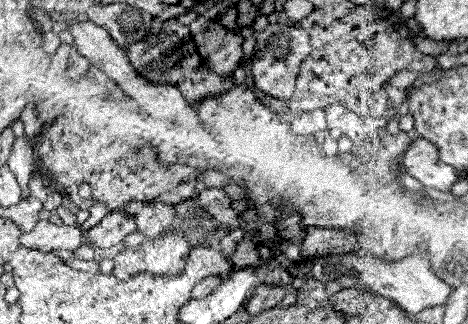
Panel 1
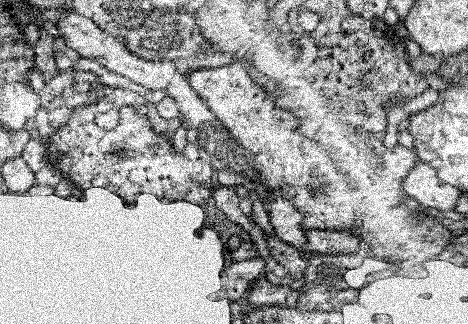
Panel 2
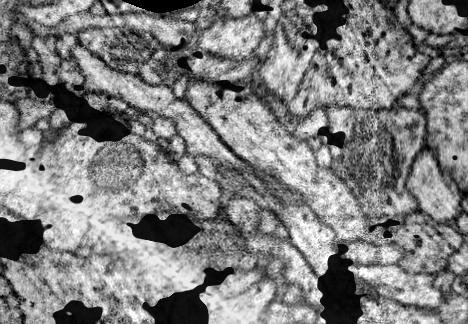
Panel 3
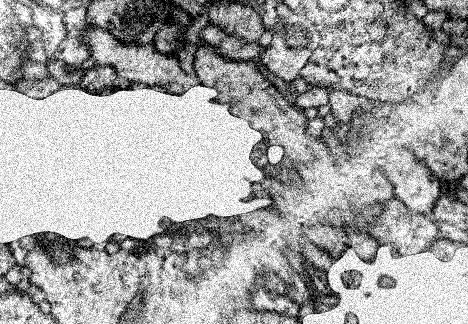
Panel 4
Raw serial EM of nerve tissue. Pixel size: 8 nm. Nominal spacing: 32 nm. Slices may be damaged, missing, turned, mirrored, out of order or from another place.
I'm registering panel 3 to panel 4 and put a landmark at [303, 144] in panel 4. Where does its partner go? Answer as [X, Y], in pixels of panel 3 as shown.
[313, 178]

